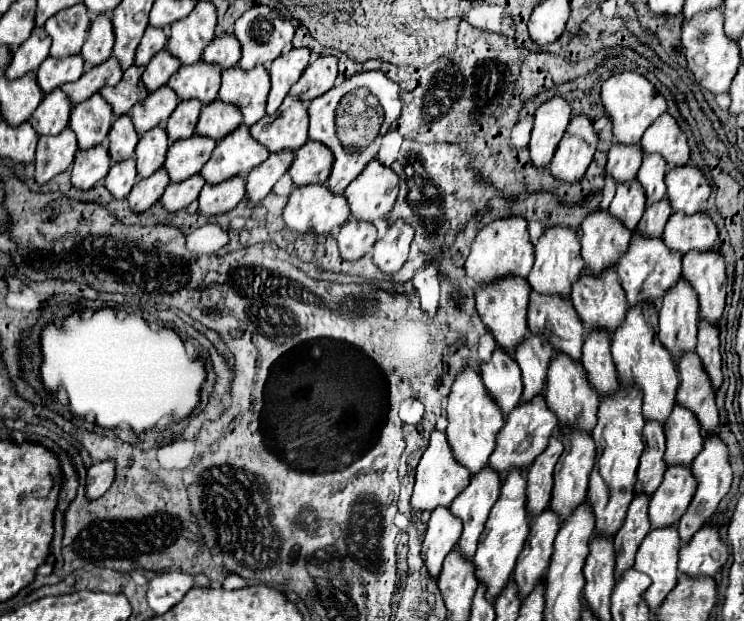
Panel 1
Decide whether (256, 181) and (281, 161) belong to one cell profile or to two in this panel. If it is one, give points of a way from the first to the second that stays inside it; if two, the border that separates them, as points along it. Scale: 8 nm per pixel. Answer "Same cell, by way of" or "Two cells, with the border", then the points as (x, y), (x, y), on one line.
Same cell, by way of (272, 177)

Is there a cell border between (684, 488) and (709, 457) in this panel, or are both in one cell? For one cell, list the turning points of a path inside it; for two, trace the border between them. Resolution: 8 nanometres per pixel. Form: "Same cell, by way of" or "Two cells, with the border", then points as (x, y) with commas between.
Two cells, with the border (677, 526), (682, 515), (688, 510), (696, 490), (696, 480), (689, 468)

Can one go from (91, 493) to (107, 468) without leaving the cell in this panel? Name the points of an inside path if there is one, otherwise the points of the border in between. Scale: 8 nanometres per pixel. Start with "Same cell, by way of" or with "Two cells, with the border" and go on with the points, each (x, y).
Same cell, by way of (99, 481)

